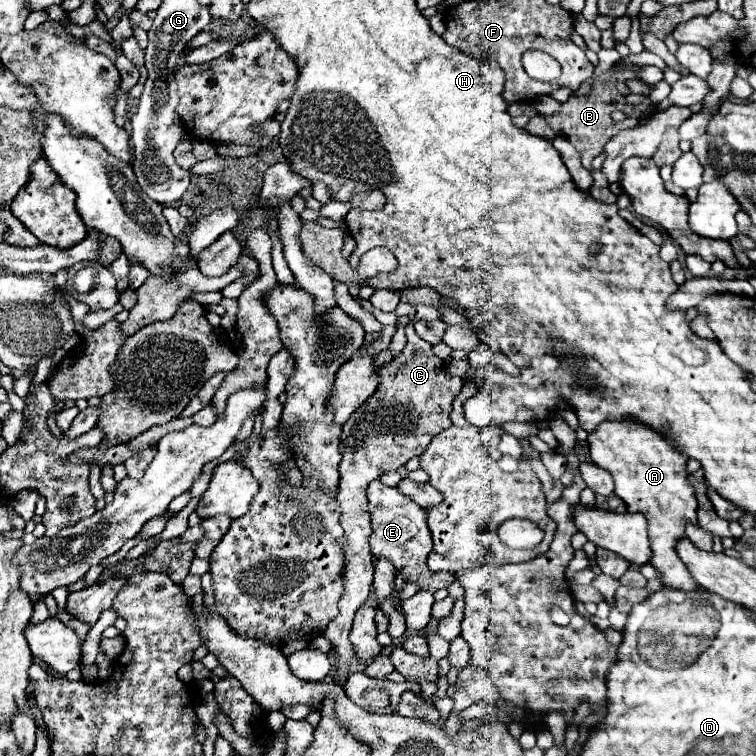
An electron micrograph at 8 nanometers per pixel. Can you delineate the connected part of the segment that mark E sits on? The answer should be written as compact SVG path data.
M374 480L368 486L368 512L372 516L372 536L370 548L374 556L388 558L398 570L404 572L406 580L418 582L418 586L426 592L436 592L438 588L448 588L456 574L452 572L430 572L426 566L426 556L432 550L430 530L426 526L426 512L416 506L410 498L400 494L398 488L388 488L380 480Z

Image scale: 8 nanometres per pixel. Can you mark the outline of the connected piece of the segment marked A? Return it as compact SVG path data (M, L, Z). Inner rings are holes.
M602 422L596 432L588 436L590 458L604 470L608 470L616 484L616 496L620 496L628 512L642 512L648 518L648 532L652 538L652 560L660 574L660 580L666 588L692 592L698 590L696 582L692 582L692 574L684 562L680 562L676 554L676 542L686 538L686 524L696 524L698 502L694 488L688 482L686 472L686 456L680 454L670 442L660 438L652 428L640 426L638 422Z

